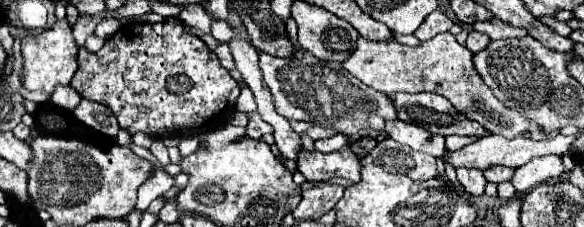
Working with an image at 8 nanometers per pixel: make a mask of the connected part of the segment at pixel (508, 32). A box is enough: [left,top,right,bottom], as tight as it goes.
[472,18,528,40]

